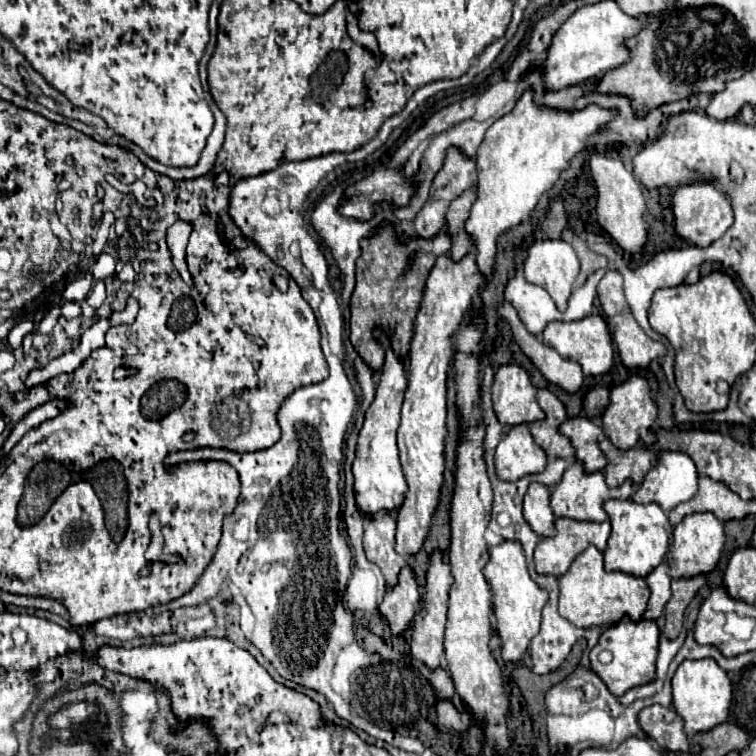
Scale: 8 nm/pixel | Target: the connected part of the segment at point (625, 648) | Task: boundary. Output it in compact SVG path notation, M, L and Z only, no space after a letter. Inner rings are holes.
M623 617L619 621L619 625L611 625L601 633L599 643L591 651L591 669L603 679L603 683L607 685L607 689L613 695L623 695L625 691L629 691L637 685L651 683L655 679L657 647L659 647L659 625L657 625L657 621L647 621L647 619L631 621L629 617ZM603 649L613 653L613 661L609 665L599 663L599 659L597 659L597 655Z

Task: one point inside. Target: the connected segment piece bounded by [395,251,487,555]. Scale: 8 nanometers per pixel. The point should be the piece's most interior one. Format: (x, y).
(451, 286)

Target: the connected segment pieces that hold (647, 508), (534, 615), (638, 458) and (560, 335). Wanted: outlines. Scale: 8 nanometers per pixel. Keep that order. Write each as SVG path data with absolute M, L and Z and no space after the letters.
M609 499L603 507L611 521L611 537L605 549L605 569L645 577L665 559L665 553L669 551L673 527L669 525L665 511L657 503L639 505L631 499L627 501Z
M501 541L495 547L489 547L489 563L483 569L491 593L493 593L493 609L497 615L497 633L503 643L503 661L517 663L527 649L529 641L539 633L541 625L541 609L547 603L547 591L539 587L527 571L525 555L519 541Z
M607 437L601 441L601 451L609 459L607 467L603 469L609 487L619 487L629 477L632 477L634 484L641 483L658 458L656 454L643 447L621 451Z
M589 315L577 321L553 321L543 331L543 343L553 347L563 359L577 361L585 375L601 375L613 367L613 341L601 315Z

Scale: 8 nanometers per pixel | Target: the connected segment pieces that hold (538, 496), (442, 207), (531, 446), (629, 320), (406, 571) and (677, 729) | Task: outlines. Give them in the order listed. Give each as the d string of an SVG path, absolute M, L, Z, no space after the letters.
M531 483L529 485L529 489L525 493L523 515L539 537L555 535L555 527L553 527L555 515L551 511L549 489L545 485L541 485L541 483Z
M449 147L445 153L445 161L443 167L439 169L439 173L433 179L431 185L431 193L427 203L423 205L423 209L417 213L415 217L415 235L417 237L435 237L441 229L445 229L445 213L447 207L451 205L453 199L457 199L463 191L467 191L469 187L473 187L477 181L477 169L475 169L475 159L465 155L461 149L457 147Z
M525 423L511 427L495 449L495 471L503 481L517 481L545 469L547 455L533 441Z
M607 271L605 277L597 285L597 293L599 293L601 307L603 307L607 319L613 327L613 339L615 339L621 361L623 361L625 367L647 367L653 359L663 357L667 353L667 347L663 343L653 341L651 337L647 337L645 331L639 327L639 323L633 319L633 315L629 311L629 305L625 301L625 295L623 295L623 277L621 277L619 271Z
M403 567L397 583L385 593L379 611L389 621L391 633L403 633L419 609L419 585L411 567Z
M645 707L639 713L639 725L647 733L647 737L657 741L661 749L689 751L689 741L683 731L683 719L671 707Z

